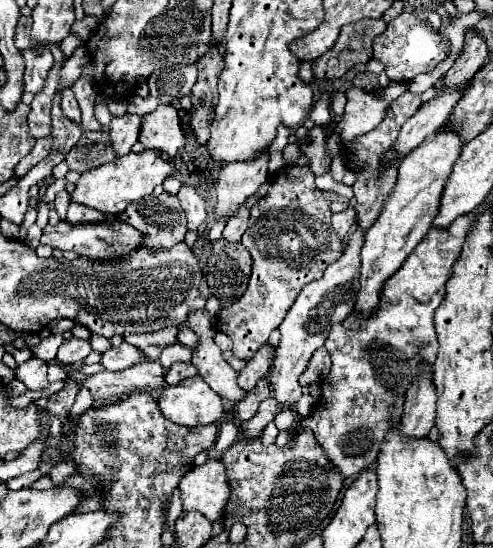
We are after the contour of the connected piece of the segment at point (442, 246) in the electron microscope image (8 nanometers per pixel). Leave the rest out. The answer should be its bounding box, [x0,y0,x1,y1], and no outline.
[301,215,473,477]

